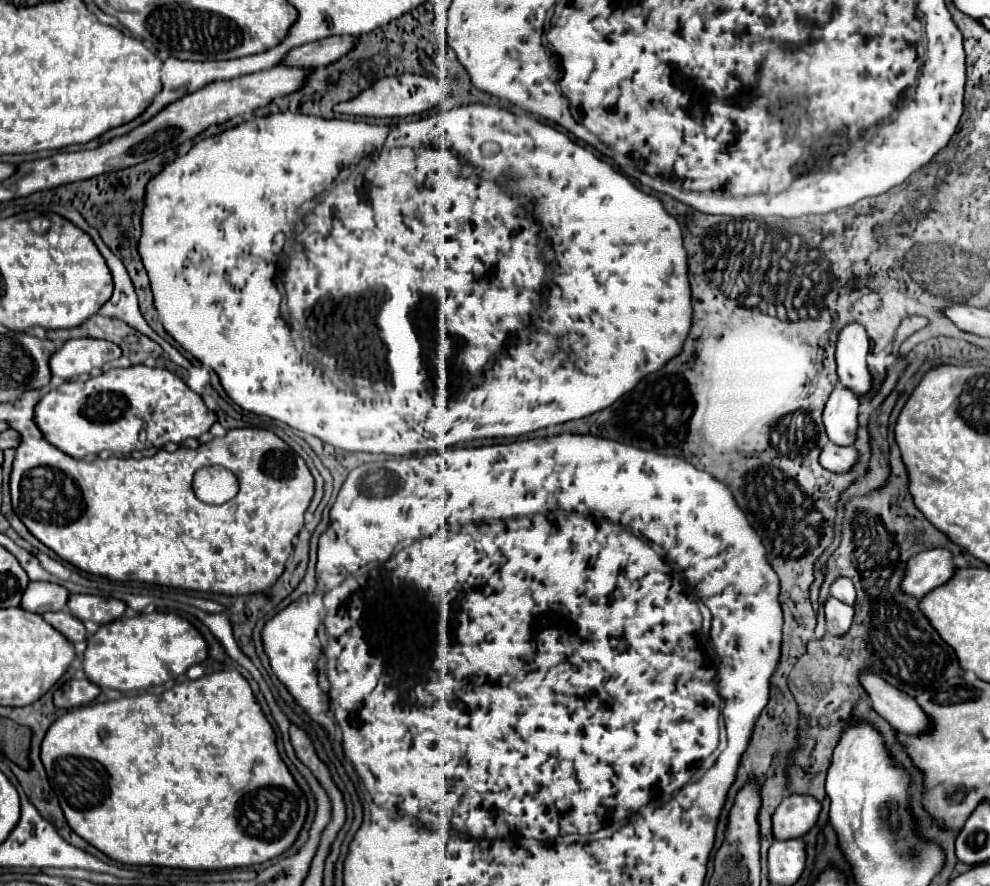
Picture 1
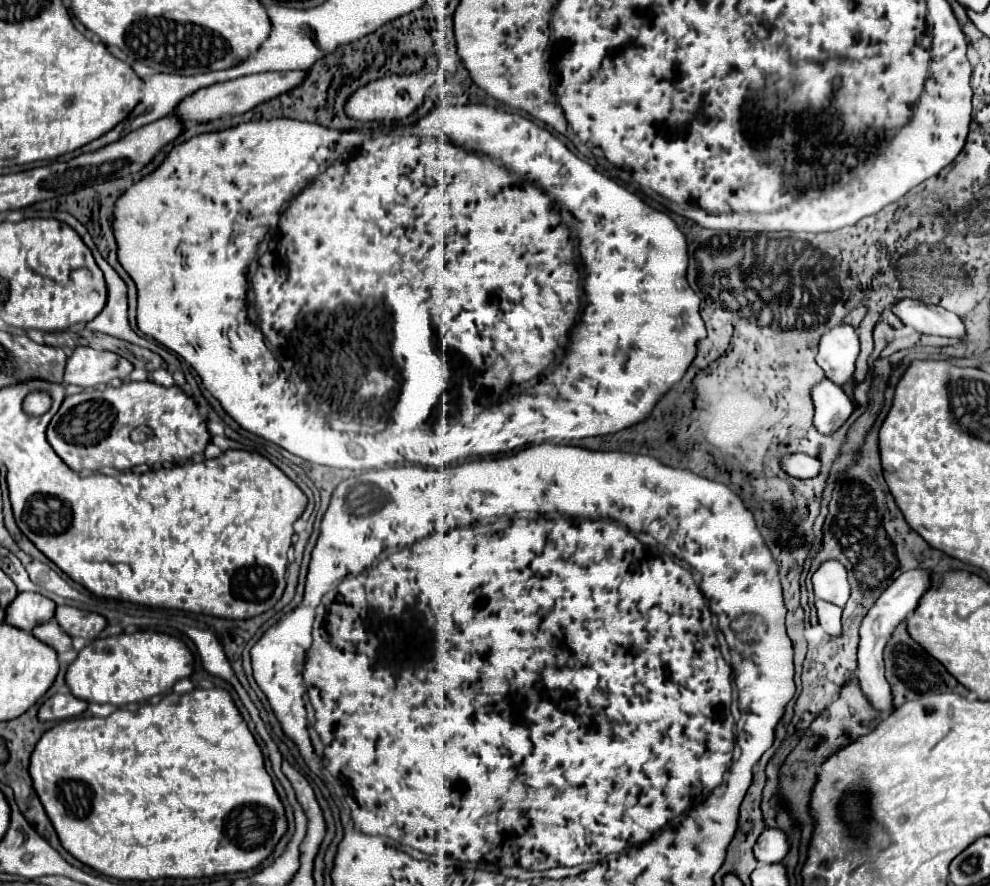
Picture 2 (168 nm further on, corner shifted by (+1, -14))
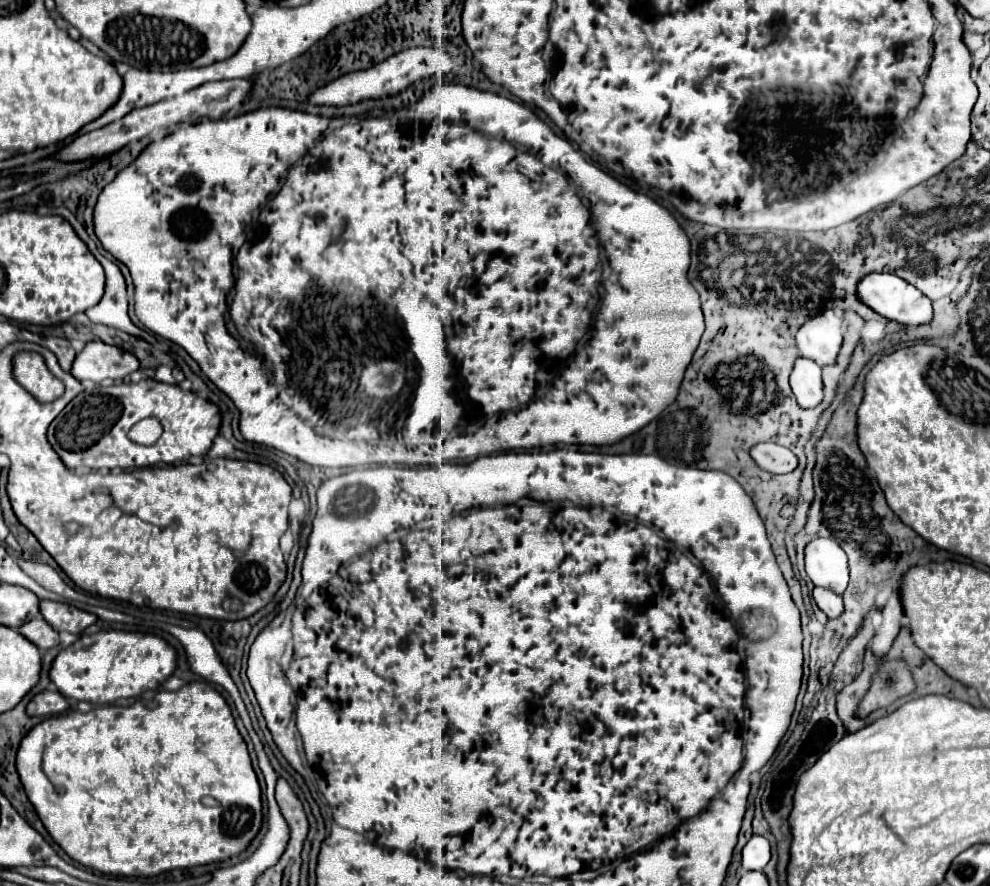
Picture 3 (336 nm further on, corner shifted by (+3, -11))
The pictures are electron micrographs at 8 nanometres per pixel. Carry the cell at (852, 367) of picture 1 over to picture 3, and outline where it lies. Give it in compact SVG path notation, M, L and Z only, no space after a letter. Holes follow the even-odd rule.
M825 310L821 316L811 318L797 332L799 354L819 366L837 364L841 344L841 316L835 310Z

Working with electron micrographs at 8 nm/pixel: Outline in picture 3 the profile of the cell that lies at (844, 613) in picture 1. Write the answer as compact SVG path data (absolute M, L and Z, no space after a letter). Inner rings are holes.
M813 588L813 600L819 606L819 610L827 618L837 618L843 614L843 600L839 594L827 590L827 588Z

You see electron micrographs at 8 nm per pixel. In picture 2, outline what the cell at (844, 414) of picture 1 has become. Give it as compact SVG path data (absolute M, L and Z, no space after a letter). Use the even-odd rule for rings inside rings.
M821 379L811 387L811 401L815 407L815 427L823 435L833 433L853 411L851 399L829 379Z

